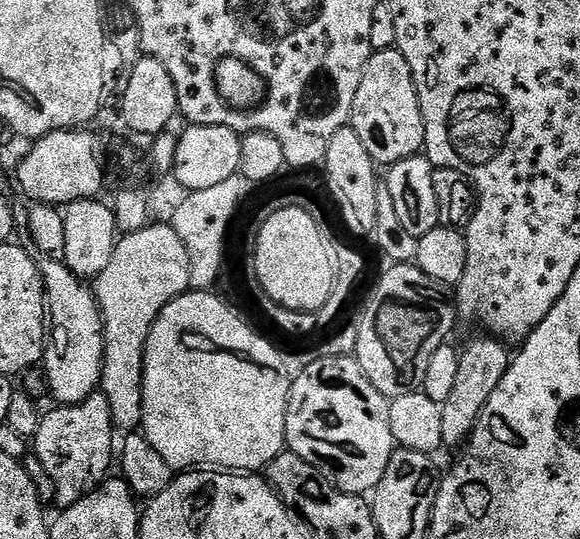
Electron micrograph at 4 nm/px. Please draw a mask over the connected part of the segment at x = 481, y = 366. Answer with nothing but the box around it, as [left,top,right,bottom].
[441,336,512,447]

